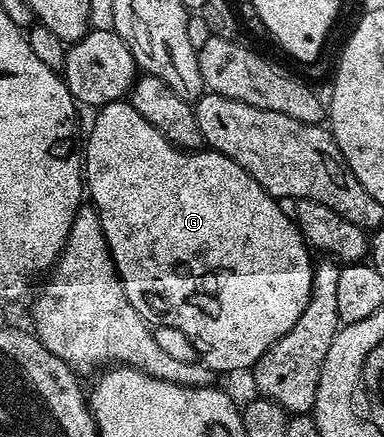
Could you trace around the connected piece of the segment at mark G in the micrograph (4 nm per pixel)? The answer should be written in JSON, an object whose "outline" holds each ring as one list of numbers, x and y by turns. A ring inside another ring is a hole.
{"outline":[[122,99,107,103,106,105,100,106,100,108,96,110,96,113,97,118,94,119,93,126,89,129,89,138,87,138,86,141,83,141,83,185,87,190,88,200,91,202,94,211,99,215,99,223,103,227,103,235,105,236,105,242,109,248,109,254,115,263,117,274,123,283,123,291,127,295,131,307,135,307,135,311,144,319,144,321,148,321,154,326,166,325,167,328,174,329,177,333,182,333,182,335,193,344,194,351,201,356,198,357,200,364,212,369,214,374,221,375,221,373,233,373,236,369,245,369,245,371,252,370,259,358,263,356,265,352,279,340,279,338,283,335,287,335,287,331,291,331,291,327,295,327,295,323,299,323,299,315,303,315,303,311,311,299,315,261,314,258,309,258,309,253,311,254,310,246,307,244,303,234,301,234,300,229,298,229,296,220,294,220,290,214,288,217,288,215,277,206,280,204,278,204,271,194,265,190,251,174,247,171,243,171,243,167,239,167,239,163,235,163,230,157,217,152,216,149,202,147,196,151,190,151,188,149,181,149,178,145,173,145,163,135,159,135,159,131,155,131,155,127,151,127,151,123,147,123,147,119,143,119,143,115,139,115,139,111,135,111,135,107,131,107,128,100]]}

